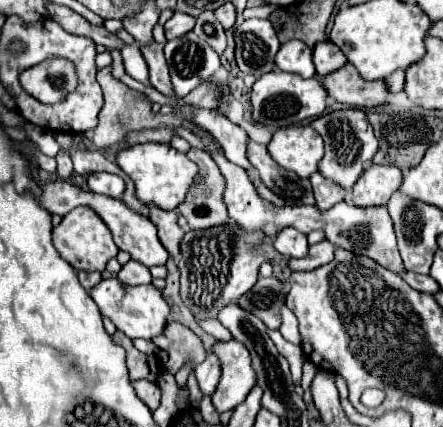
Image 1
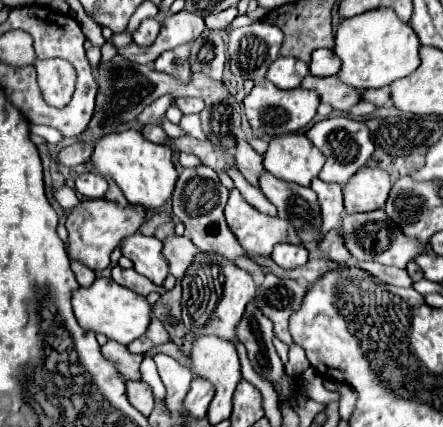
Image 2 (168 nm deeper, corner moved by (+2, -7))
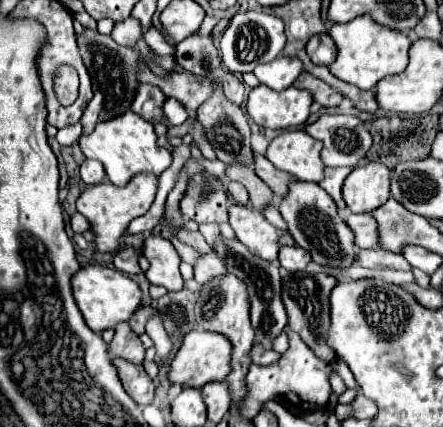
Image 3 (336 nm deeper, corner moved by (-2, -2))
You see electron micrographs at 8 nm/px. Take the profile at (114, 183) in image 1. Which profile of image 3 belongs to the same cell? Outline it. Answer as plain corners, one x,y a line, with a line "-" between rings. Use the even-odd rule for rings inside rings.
86,159
82,165
80,165
80,177
86,185
98,185
98,183
104,183
106,181
106,171
102,167
100,161
90,161

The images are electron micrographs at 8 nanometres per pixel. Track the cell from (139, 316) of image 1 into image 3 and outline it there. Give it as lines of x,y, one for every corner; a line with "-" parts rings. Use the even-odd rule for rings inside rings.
102,265
82,267
72,277
72,291
74,291
74,299
76,299
76,303
84,315
86,325
96,333
106,331
106,329
114,329
118,323
128,321
142,305
140,287
128,275
124,275
116,269
102,267

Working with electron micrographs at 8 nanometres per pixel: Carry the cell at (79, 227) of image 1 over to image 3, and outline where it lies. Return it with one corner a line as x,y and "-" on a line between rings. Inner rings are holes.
136,175
128,187
116,187
112,183
100,183
100,187
86,187
86,191
78,197
76,209
88,219
90,229
94,231
96,251
98,253
116,253
120,249
120,239
128,229
130,221
148,213
150,205
154,203
158,179
152,175

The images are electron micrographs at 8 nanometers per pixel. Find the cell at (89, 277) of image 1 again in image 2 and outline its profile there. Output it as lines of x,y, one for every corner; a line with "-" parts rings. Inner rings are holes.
72,260
72,272
76,274
76,280
78,280
80,286
88,286
88,284
92,284
94,278
96,278
96,274
94,274
88,266
80,264
78,260

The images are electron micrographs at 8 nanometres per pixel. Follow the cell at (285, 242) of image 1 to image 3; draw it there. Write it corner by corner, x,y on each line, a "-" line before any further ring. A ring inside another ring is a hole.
282,245
282,247
280,247
278,261
280,261
280,265
282,265
286,271
296,273
296,271
304,271
304,269
306,269
306,265
310,263
310,255
308,255
308,251
304,251
302,247

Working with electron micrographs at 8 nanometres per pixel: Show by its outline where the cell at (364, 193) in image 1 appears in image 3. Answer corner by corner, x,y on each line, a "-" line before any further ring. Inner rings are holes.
380,161
356,167
342,187
352,213
370,213
390,197
390,169

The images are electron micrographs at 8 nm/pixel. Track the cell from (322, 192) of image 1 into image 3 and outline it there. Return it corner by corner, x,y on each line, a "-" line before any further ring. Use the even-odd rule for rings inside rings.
328,167
324,171
324,179
320,181
320,187
334,199
334,203
338,205
340,211
346,209
346,203
342,199
342,185
344,185
344,179
348,177
350,171
352,171
350,167
338,167
338,169

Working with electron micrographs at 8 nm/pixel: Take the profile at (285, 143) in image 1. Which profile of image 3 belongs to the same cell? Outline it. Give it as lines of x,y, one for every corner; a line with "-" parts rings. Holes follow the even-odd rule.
284,131
272,139
266,159
280,171
290,173
298,181
320,181
324,177
324,163
320,159
322,145
306,131

